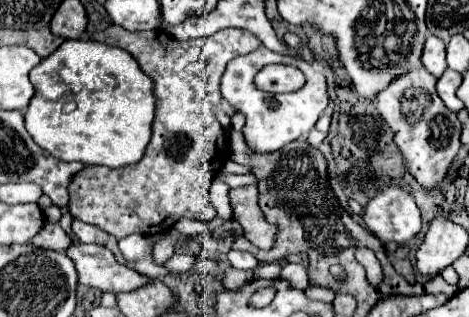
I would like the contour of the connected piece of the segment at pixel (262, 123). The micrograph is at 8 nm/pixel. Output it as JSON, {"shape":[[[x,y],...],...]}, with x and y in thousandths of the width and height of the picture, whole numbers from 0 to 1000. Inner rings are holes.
{"shape":[[[552,148],[518,180],[501,180],[484,205],[475,249],[471,249],[471,300],[497,331],[501,350],[514,350],[522,363],[522,401],[518,401],[522,451],[544,483],[582,483],[582,476],[608,464],[612,451],[633,445],[642,426],[659,420],[672,401],[676,375],[684,369],[684,356],[697,338],[693,237],[684,224],[672,224],[667,205],[659,205],[646,186],[629,192],[620,180],[599,180],[565,148]],[[574,199],[603,199],[603,205],[633,211],[638,224],[646,224],[646,237],[655,249],[650,274],[642,274],[638,287],[599,293],[599,300],[582,300],[582,293],[565,293],[565,287],[544,281],[544,268],[539,268],[544,230]]]}

